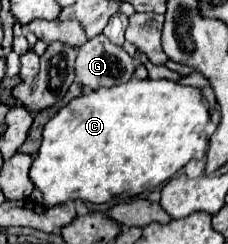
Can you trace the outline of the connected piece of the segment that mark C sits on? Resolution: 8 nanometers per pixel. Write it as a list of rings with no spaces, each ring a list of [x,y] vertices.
[[[129,80],[113,88],[99,88],[71,100],[43,128],[43,142],[31,164],[29,178],[43,194],[43,206],[53,208],[67,200],[105,204],[133,198],[171,180],[189,160],[199,160],[207,152],[205,124],[209,106],[197,88],[171,80]]]

